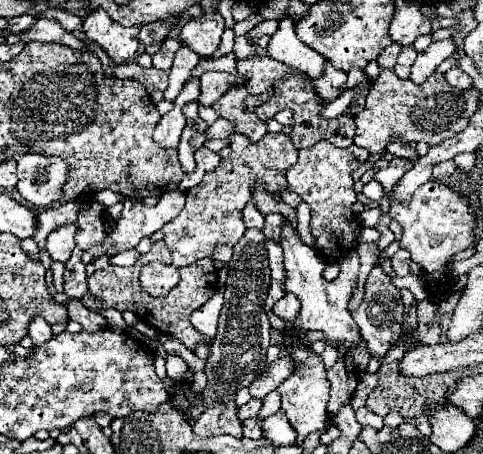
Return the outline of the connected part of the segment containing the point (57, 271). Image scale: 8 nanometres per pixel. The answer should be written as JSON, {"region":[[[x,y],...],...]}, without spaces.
{"region":[[[53,261],[51,265],[52,276],[53,276],[53,284],[57,290],[57,292],[63,292],[63,274],[65,272],[65,265],[60,262]]]}

